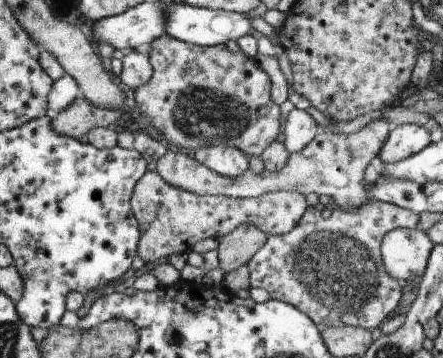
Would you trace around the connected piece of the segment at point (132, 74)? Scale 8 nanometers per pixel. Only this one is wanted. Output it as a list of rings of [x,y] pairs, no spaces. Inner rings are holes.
[[[145,49],[127,51],[122,58],[123,73],[119,76],[121,82],[130,89],[137,90],[147,84],[154,76],[154,69],[150,56]]]

